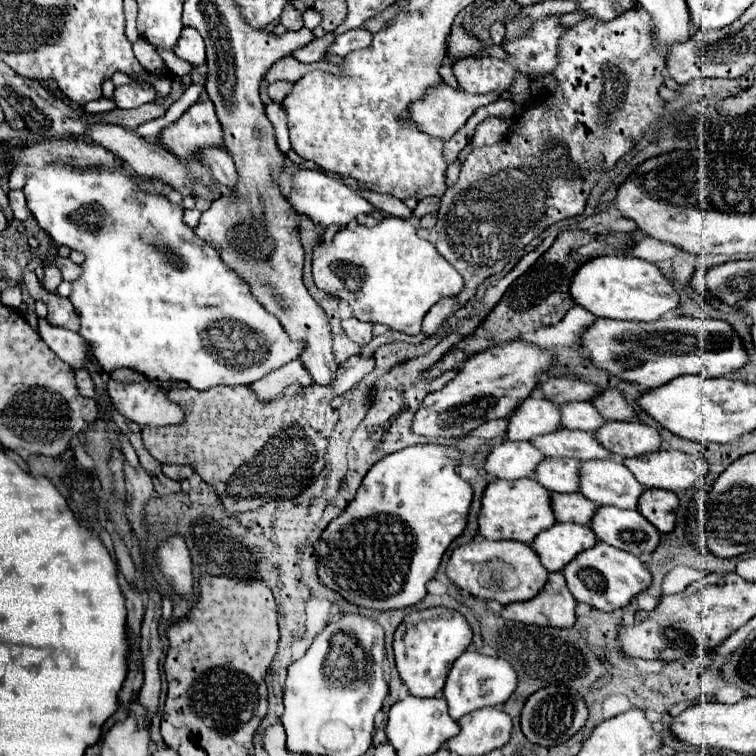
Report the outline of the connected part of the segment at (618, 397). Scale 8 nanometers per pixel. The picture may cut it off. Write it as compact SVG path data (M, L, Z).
M607 388L591 398L591 404L599 410L605 420L631 420L635 416L631 404L623 398L623 394L615 388Z

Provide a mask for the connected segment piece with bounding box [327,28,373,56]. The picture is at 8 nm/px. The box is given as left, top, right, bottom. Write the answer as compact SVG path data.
M365 28L361 30L351 30L351 32L345 32L345 34L339 34L335 44L327 50L327 54L339 54L339 56L347 56L351 50L357 50L357 48L367 48L371 44L371 38L373 34Z

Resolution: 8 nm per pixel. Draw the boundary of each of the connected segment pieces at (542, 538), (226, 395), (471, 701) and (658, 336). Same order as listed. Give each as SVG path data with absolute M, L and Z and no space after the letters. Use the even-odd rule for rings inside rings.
M555 522L551 528L535 536L531 548L535 548L535 554L539 556L543 568L555 572L555 570L563 570L563 566L569 560L573 560L577 552L593 548L595 544L597 538L589 526Z
M361 354L351 356L349 360L339 364L331 384L311 384L309 388L305 388L303 396L297 396L295 400L279 398L271 404L259 404L259 398L251 392L249 386L215 386L205 392L175 386L171 388L169 398L185 410L185 424L167 426L159 430L143 428L143 444L151 452L151 456L155 456L161 464L193 464L195 472L217 490L229 514L261 508L263 504L267 504L267 500L293 498L307 488L311 478L319 474L325 464L325 448L335 426L335 410L329 406L329 400L355 386L365 374L373 370L373 366L373 358L363 358Z
M467 650L455 660L447 676L443 696L449 704L449 716L453 720L459 720L461 716L473 710L487 708L487 706L493 706L493 708L501 706L511 696L513 690L515 690L515 670L511 668L511 664L493 656L483 656L473 650Z
M687 316L659 318L655 322L625 322L597 318L581 334L581 346L589 352L593 366L607 370L641 388L657 388L683 374L717 378L747 364L747 352L735 330L723 320L699 320Z

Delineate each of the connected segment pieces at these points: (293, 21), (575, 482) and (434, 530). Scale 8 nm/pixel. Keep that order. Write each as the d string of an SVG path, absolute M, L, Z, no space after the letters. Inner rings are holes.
M289 2L287 8L283 10L283 14L281 14L281 24L283 24L287 30L301 30L301 28L303 28L301 12L295 10L293 2Z
M545 458L533 478L551 492L579 492L579 462L575 458Z
M419 444L375 462L347 508L327 524L321 532L321 540L313 544L319 582L347 602L379 612L399 610L421 602L427 594L425 584L437 574L443 552L457 536L461 536L467 524L473 490L469 482L457 474L459 458L455 448Z

